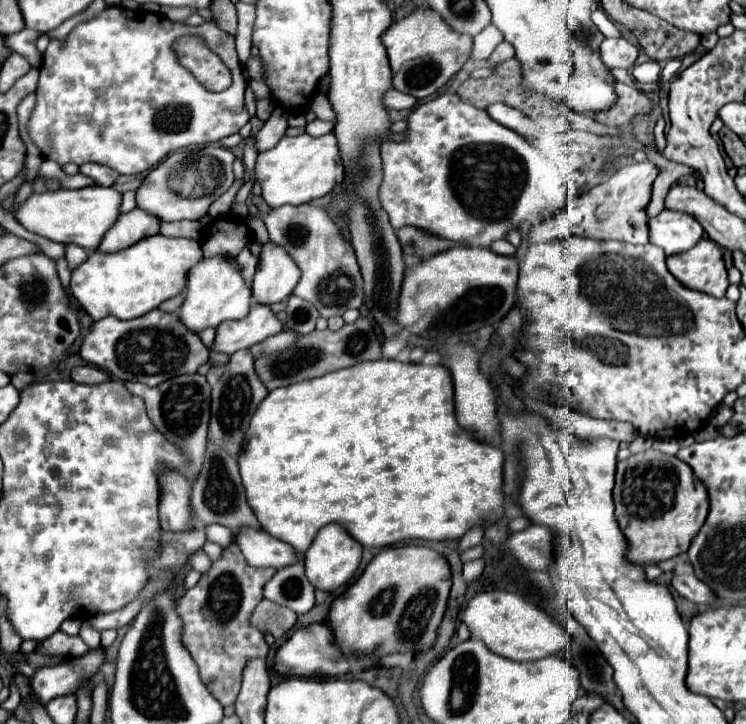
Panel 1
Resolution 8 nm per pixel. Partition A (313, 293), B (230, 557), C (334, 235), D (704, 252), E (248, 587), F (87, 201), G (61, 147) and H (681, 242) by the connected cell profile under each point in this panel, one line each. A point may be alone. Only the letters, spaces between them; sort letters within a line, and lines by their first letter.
A C
B E
D
F
G
H

